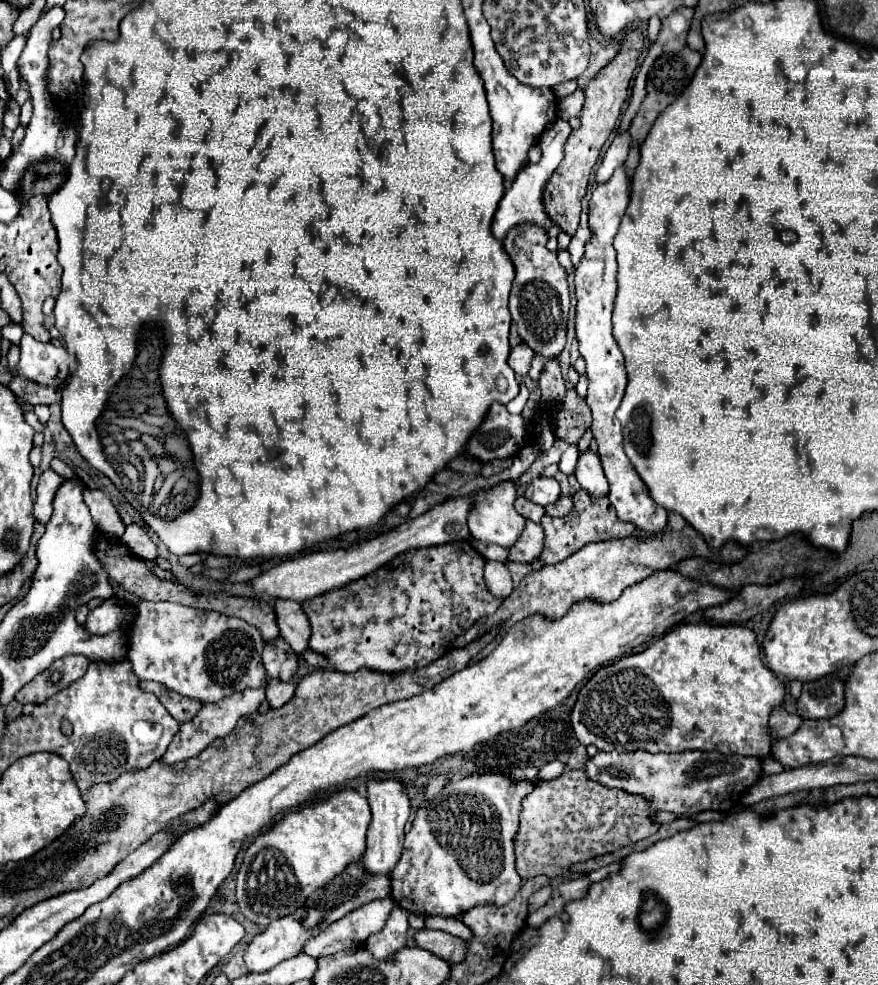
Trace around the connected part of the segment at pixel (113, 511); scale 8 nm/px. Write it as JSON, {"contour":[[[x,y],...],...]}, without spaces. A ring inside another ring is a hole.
{"contour":[[[85,489],[84,501],[90,511],[96,527],[102,533],[108,533],[112,537],[122,537],[124,535],[124,523],[118,515],[116,505],[110,501],[110,497],[106,493],[95,489]]]}

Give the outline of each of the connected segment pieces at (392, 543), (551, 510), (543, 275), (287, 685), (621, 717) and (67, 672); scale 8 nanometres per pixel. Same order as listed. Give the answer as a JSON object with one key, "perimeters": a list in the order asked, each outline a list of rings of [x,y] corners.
{"perimeters":[[[[460,497],[454,501],[446,501],[442,505],[432,507],[428,513],[410,519],[396,527],[390,533],[384,533],[380,537],[374,537],[370,541],[364,541],[360,545],[352,545],[348,549],[334,549],[334,551],[314,551],[308,555],[300,555],[294,559],[286,559],[278,565],[274,565],[270,571],[262,573],[252,581],[254,589],[258,593],[268,593],[270,597],[282,597],[282,599],[294,599],[294,601],[306,601],[310,597],[316,597],[320,593],[344,587],[350,581],[356,581],[390,559],[396,557],[396,553],[404,553],[408,549],[424,547],[424,545],[444,545],[448,541],[460,541],[468,537],[468,527],[466,527],[466,517],[470,513],[470,499]]],[[[562,495],[556,503],[544,507],[544,509],[546,509],[546,515],[552,515],[552,517],[564,517],[564,515],[568,515],[570,509],[572,509],[572,499],[570,499],[568,495]]],[[[520,223],[508,231],[502,245],[510,255],[516,277],[512,281],[510,291],[510,313],[518,325],[518,333],[522,341],[538,355],[550,359],[562,353],[566,345],[566,323],[568,323],[568,283],[566,271],[558,263],[556,253],[546,249],[548,233],[540,225]]],[[[268,679],[266,699],[268,699],[270,707],[282,707],[284,703],[288,703],[294,695],[294,689],[296,689],[296,679],[290,679],[290,681]]],[[[698,621],[698,623],[682,623],[676,629],[672,629],[670,633],[666,633],[664,637],[660,637],[658,641],[654,641],[648,649],[622,657],[618,661],[614,661],[612,665],[606,665],[602,669],[598,669],[588,681],[586,685],[580,689],[576,705],[570,713],[570,723],[574,729],[574,735],[578,737],[578,741],[582,745],[596,745],[600,751],[618,751],[618,753],[630,753],[636,749],[646,749],[650,753],[678,753],[678,751],[690,751],[690,749],[700,749],[700,751],[720,751],[724,755],[746,755],[746,757],[766,757],[770,751],[770,735],[768,735],[768,717],[770,711],[776,705],[782,705],[784,701],[784,693],[786,687],[784,683],[778,679],[778,675],[774,675],[766,663],[762,661],[760,655],[760,647],[756,643],[756,635],[754,631],[750,631],[748,627],[742,625],[710,625],[706,621]]],[[[66,655],[56,659],[46,671],[36,675],[30,683],[26,683],[18,693],[16,701],[26,705],[26,703],[44,703],[58,691],[62,691],[66,685],[78,681],[88,667],[88,659],[82,655]]]]}

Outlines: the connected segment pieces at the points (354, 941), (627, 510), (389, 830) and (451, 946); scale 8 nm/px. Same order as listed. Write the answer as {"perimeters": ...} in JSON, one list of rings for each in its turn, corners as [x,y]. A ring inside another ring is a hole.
{"perimeters":[[[[388,897],[382,901],[372,901],[348,913],[346,917],[324,929],[324,933],[312,937],[312,941],[304,945],[302,953],[318,959],[344,951],[352,945],[362,945],[364,939],[368,939],[372,933],[378,933],[384,927],[392,907],[394,901]]],[[[620,165],[610,181],[598,183],[592,191],[590,199],[590,231],[592,237],[586,243],[586,251],[580,259],[580,265],[576,267],[574,285],[576,285],[576,339],[578,339],[578,351],[582,359],[586,361],[586,377],[588,377],[588,395],[586,403],[592,411],[592,433],[598,441],[598,455],[604,465],[604,475],[610,485],[610,501],[620,517],[620,521],[634,523],[642,531],[660,533],[668,523],[668,513],[664,507],[652,501],[648,487],[628,461],[624,453],[624,433],[620,427],[620,421],[616,419],[616,409],[620,407],[620,401],[624,397],[626,389],[626,369],[624,369],[624,357],[618,349],[614,337],[612,337],[612,307],[616,297],[616,251],[612,247],[612,239],[618,233],[622,215],[628,207],[628,189],[630,179],[626,175],[624,165]]],[[[378,779],[378,781],[368,781],[366,783],[368,791],[368,801],[372,805],[372,821],[366,833],[366,851],[362,857],[362,865],[370,873],[384,873],[388,875],[396,861],[400,859],[402,853],[402,843],[404,843],[404,825],[408,821],[410,813],[410,801],[404,791],[404,785],[398,779]]],[[[420,929],[420,931],[416,931],[414,941],[420,949],[434,953],[436,957],[442,957],[448,963],[460,963],[466,955],[466,943],[444,931]]]]}

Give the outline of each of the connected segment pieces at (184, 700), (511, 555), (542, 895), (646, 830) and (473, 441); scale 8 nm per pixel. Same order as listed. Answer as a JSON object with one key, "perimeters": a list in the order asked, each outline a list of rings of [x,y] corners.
{"perimeters":[[[[160,687],[158,699],[178,723],[192,721],[192,717],[196,717],[196,713],[202,709],[200,701],[192,701],[190,697],[180,697],[180,693],[172,693],[170,689],[164,687]]],[[[526,521],[524,533],[520,533],[516,545],[508,549],[508,561],[522,561],[522,563],[532,563],[544,547],[544,529],[534,523]]],[[[546,885],[546,887],[542,887],[542,889],[538,889],[532,897],[530,897],[530,911],[536,911],[538,907],[542,907],[548,899],[550,899],[550,895],[552,895],[552,887]]],[[[582,769],[578,771],[564,771],[558,779],[552,781],[540,781],[536,783],[534,791],[522,801],[522,813],[520,813],[520,831],[516,835],[516,871],[520,877],[558,877],[570,869],[574,863],[582,863],[588,859],[594,859],[598,855],[606,855],[612,851],[618,851],[626,845],[632,845],[636,841],[642,841],[656,833],[658,825],[650,821],[650,813],[654,813],[648,807],[648,801],[644,801],[638,795],[628,795],[620,789],[608,789],[596,781],[590,781]]],[[[492,403],[482,425],[472,433],[466,451],[480,459],[506,459],[526,445],[528,423],[522,415],[510,415],[502,403]]]]}

